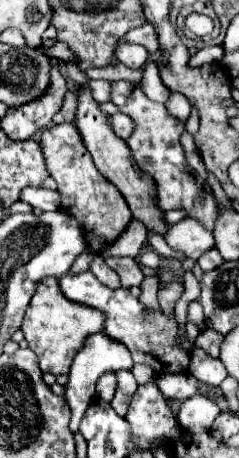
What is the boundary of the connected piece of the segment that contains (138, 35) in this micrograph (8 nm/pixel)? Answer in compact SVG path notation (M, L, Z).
M147 22L147 24L143 24L141 28L131 30L131 32L125 36L125 40L127 40L127 42L133 42L133 44L141 44L141 46L145 46L151 54L153 54L153 52L157 52L157 48L159 48L155 28L153 28L149 22Z

